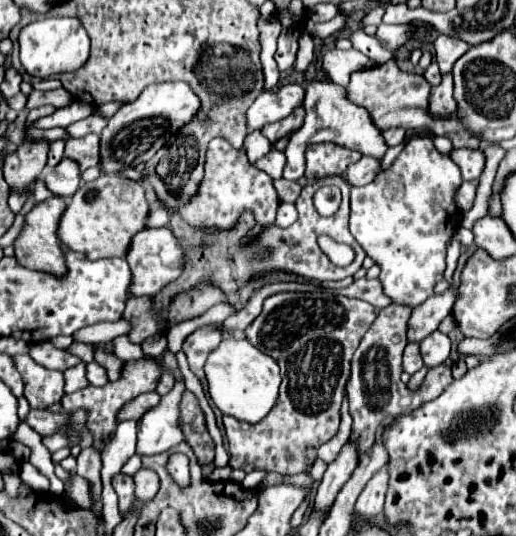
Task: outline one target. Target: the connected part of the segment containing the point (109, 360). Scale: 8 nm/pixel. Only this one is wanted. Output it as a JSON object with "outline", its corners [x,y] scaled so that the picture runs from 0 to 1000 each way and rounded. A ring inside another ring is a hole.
{"outline":[[[184,642],[184,675],[196,679],[207,690],[211,713],[223,713],[227,705],[234,705],[234,694],[238,694],[242,675],[231,672],[219,657],[207,657],[196,642]]]}

